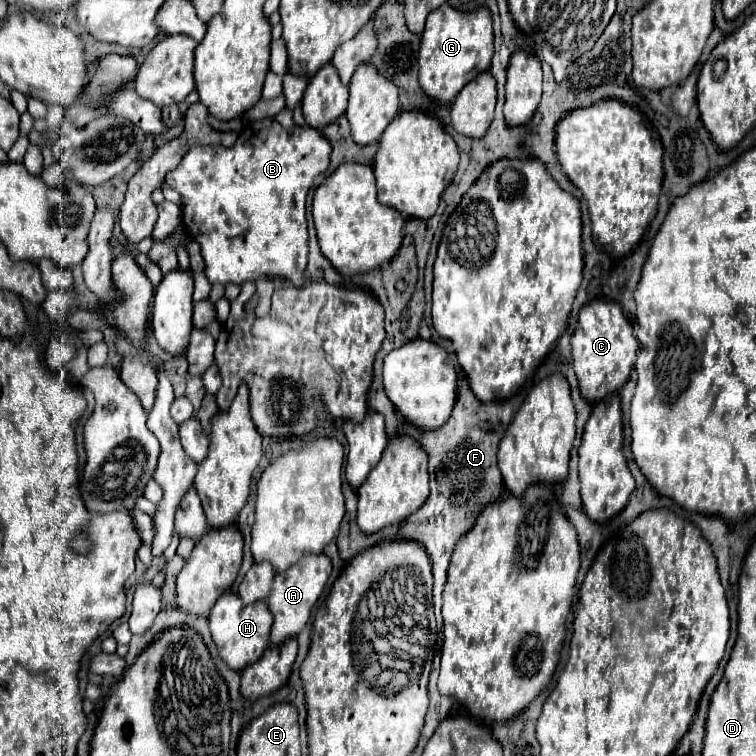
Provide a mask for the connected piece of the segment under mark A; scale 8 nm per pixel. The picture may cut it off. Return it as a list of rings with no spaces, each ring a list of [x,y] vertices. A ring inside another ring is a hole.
[[[307,554],[289,570],[285,570],[283,574],[277,574],[273,582],[271,598],[267,602],[275,616],[275,622],[271,628],[271,646],[285,642],[285,638],[297,638],[301,634],[301,630],[309,622],[313,606],[317,604],[317,600],[325,590],[329,576],[331,576],[331,560],[325,554]]]

